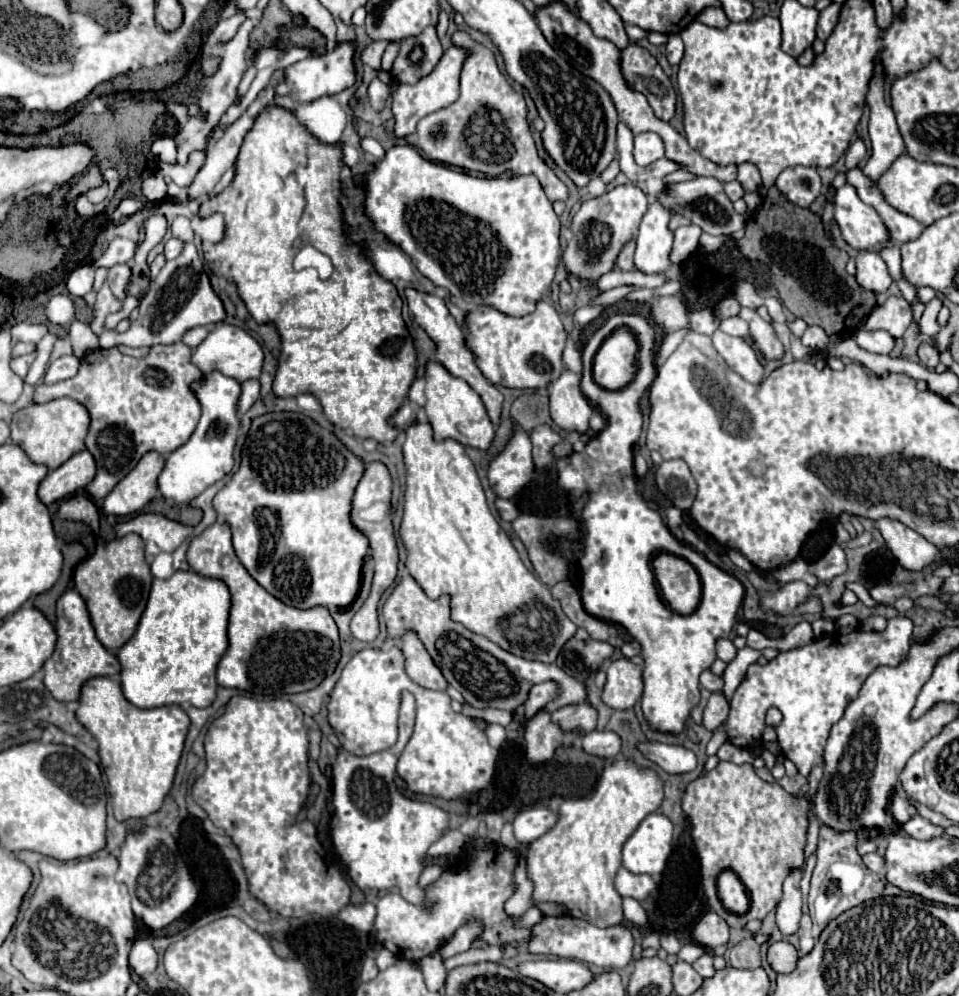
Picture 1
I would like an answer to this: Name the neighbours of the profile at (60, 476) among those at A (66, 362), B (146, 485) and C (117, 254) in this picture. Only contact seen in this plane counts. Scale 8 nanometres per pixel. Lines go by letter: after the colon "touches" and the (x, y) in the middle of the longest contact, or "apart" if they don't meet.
A: apart
B: apart
C: apart

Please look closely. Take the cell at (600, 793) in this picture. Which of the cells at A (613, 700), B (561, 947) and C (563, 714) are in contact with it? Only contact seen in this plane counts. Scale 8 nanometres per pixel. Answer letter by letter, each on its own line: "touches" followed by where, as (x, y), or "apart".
A: apart
B: touches (593, 923)
C: apart

